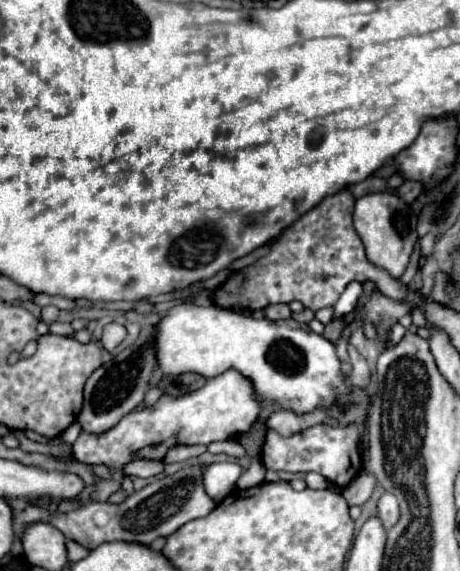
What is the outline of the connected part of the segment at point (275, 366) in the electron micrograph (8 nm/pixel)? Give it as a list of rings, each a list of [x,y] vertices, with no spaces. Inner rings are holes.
[[[180,303],[170,307],[162,319],[154,327],[154,339],[156,339],[156,361],[158,367],[166,375],[182,375],[182,373],[198,373],[206,379],[218,377],[228,369],[240,371],[246,379],[252,381],[256,391],[256,401],[262,407],[260,419],[266,421],[276,411],[292,411],[296,415],[312,413],[316,407],[322,407],[324,411],[330,409],[336,399],[344,393],[352,391],[350,379],[344,375],[340,367],[340,359],[336,355],[334,345],[324,339],[322,335],[316,335],[310,331],[308,325],[300,325],[294,319],[286,321],[268,321],[268,319],[256,319],[252,315],[240,315],[236,311],[220,309],[216,305],[194,305],[194,303]]]

